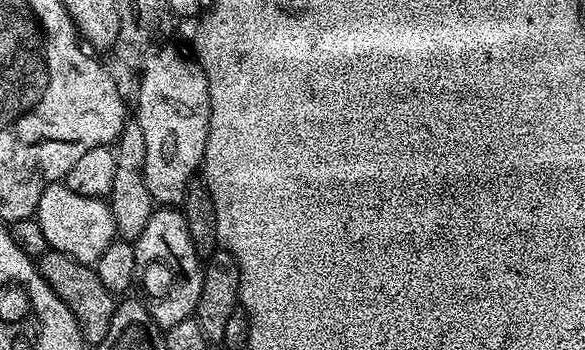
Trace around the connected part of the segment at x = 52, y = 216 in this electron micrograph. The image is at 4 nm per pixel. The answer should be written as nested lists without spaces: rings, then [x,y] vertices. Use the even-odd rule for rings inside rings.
[[[65,182],[53,183],[40,193],[36,218],[40,229],[44,229],[44,241],[51,251],[59,251],[81,263],[95,264],[100,253],[116,238],[114,218],[110,204],[105,198],[84,197],[72,193]]]

